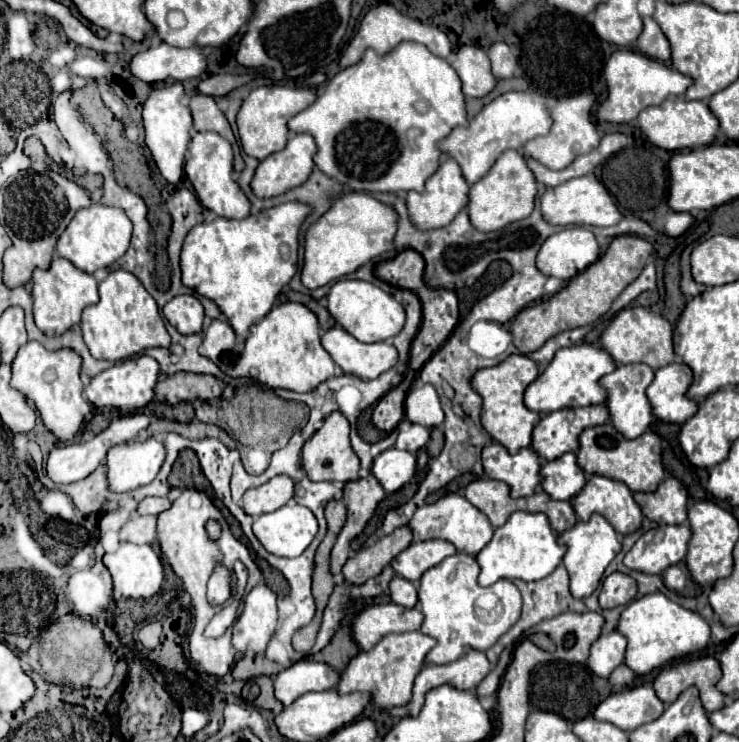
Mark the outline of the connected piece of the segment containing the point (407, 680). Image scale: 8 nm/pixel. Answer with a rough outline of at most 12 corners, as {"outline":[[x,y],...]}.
{"outline":[[385,635],[339,675],[335,691],[405,705],[435,639]]}

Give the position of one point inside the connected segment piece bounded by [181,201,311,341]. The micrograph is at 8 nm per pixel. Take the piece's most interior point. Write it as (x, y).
(241, 266)

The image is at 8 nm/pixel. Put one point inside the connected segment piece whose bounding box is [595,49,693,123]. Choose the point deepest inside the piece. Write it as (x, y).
(634, 81)

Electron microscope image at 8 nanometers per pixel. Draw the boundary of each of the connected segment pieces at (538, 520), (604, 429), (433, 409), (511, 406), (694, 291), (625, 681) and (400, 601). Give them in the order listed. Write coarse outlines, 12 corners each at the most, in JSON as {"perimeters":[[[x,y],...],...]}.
{"perimeters":[[[515,511],[475,557],[479,585],[539,581],[565,555],[545,513]],[[611,423],[581,433],[577,463],[589,475],[657,489],[661,439],[615,433]],[[433,385],[409,389],[405,417],[429,429],[443,425]],[[509,355],[471,377],[481,425],[509,453],[531,445],[541,419],[523,391],[539,375]],[[681,257],[681,293],[687,299],[705,291],[691,277],[687,257]],[[621,663],[611,675],[609,683],[619,689],[631,685],[635,673]],[[395,575],[391,599],[407,609],[417,605],[415,583]]]}

